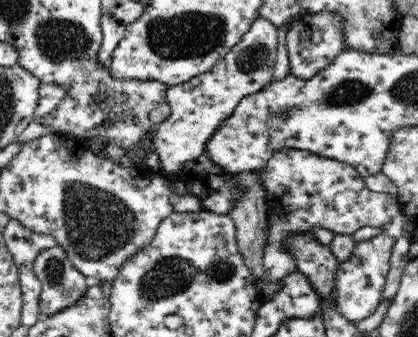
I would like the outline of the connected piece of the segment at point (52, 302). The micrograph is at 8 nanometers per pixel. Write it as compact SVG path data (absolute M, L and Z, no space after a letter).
M57 244L40 250L33 267L41 282L39 312L43 318L54 316L82 300L91 282Z

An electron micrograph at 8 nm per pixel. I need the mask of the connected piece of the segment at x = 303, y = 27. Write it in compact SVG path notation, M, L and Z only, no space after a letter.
M329 12L300 14L288 23L286 45L290 63L290 74L300 80L310 80L346 49L339 16Z

